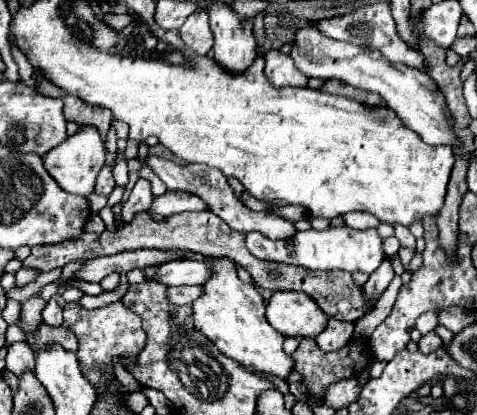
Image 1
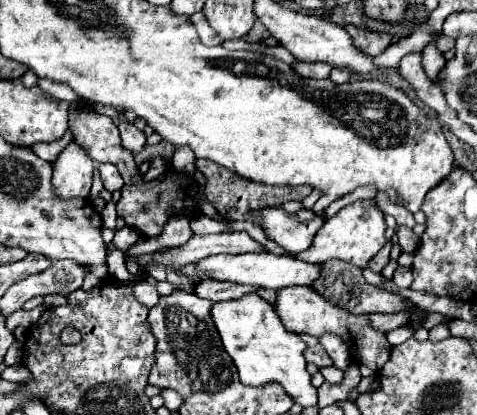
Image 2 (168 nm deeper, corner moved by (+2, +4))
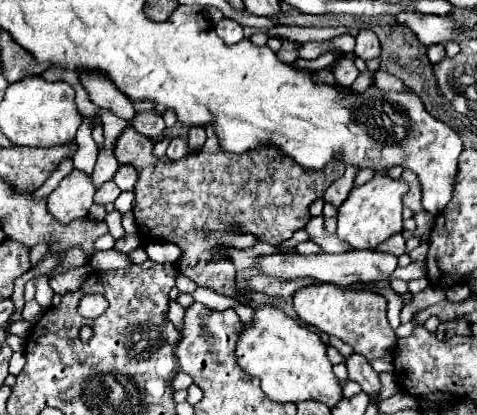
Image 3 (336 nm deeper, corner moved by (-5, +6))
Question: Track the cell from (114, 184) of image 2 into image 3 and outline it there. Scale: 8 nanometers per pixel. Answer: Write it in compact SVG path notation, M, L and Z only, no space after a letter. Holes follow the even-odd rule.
M119 166L119 170L115 172L113 180L115 180L115 184L117 184L121 190L133 190L133 186L135 186L135 182L137 182L137 172L135 172L135 168L131 168L131 166Z

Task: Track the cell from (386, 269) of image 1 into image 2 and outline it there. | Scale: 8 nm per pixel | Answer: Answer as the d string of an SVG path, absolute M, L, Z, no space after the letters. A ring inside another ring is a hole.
M392 242L384 244L382 250L368 262L368 268L370 268L372 272L380 272L380 270L388 264L388 260L390 260L390 250L392 250Z

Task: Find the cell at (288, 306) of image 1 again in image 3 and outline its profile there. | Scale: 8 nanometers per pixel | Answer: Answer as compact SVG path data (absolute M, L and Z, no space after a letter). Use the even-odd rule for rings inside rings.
M309 284L293 294L293 308L297 316L317 330L337 336L367 360L393 358L397 336L387 322L387 300L369 290L349 290L333 284Z

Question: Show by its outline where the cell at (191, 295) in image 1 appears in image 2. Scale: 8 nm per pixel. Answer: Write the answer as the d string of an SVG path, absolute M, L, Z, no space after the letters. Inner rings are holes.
M204 278L204 282L200 282L196 286L196 294L202 296L202 298L208 298L212 302L240 298L242 294L254 292L254 290L258 290L258 288L242 286L242 284L232 284L232 282L220 282L220 280L210 280L210 278Z

